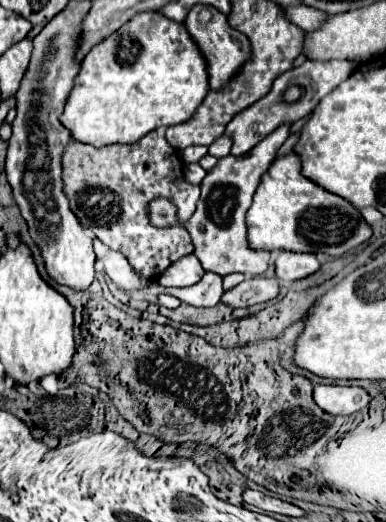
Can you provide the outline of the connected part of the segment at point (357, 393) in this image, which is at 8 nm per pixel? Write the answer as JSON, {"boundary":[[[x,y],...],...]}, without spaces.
{"boundary":[[[316,384],[314,386],[316,404],[328,414],[354,414],[362,410],[370,396],[362,386],[332,386],[332,384]]]}

